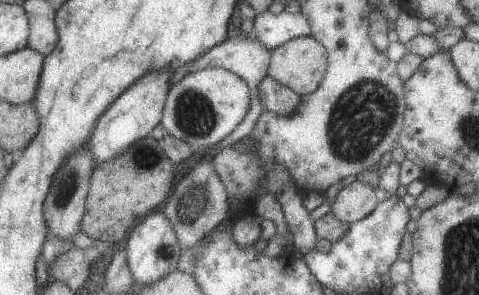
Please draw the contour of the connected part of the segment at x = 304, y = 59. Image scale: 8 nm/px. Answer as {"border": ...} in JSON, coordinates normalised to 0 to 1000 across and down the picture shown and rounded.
{"border":[[[656,115],[641,125],[624,125],[599,142],[572,169],[566,207],[566,258],[574,271],[612,298],[633,325],[653,319],[666,305],[683,264],[689,237],[689,169]]]}

